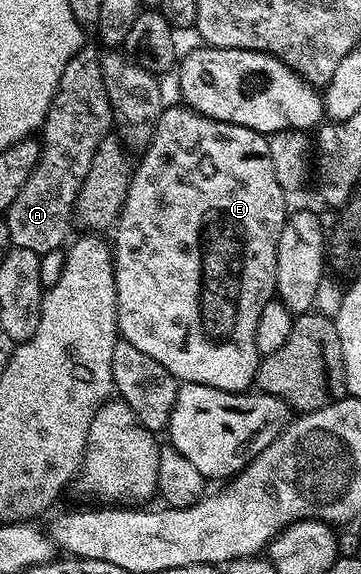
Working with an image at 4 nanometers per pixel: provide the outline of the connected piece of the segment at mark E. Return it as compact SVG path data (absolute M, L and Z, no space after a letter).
M179 105L180 107L165 106L162 114L158 117L156 128L152 134L152 140L148 142L147 147L143 148L140 164L135 164L132 172L132 180L130 181L130 189L126 193L126 201L124 207L120 210L120 218L115 224L116 243L114 239L114 266L116 269L116 326L122 339L129 342L130 345L140 350L145 355L154 358L159 365L165 366L170 374L180 383L201 383L202 385L210 385L214 389L222 389L223 391L243 391L247 392L249 388L255 384L256 371L260 368L260 360L262 356L258 353L258 345L255 341L255 334L258 330L258 317L262 317L262 308L270 302L276 295L276 266L278 265L278 237L282 233L282 225L286 218L286 210L284 211L284 198L286 192L280 187L278 181L275 180L274 166L271 164L270 149L268 148L269 136L259 135L254 129L246 129L242 125L234 125L233 123L223 123L217 119L208 119L202 113L195 111L193 107L187 105Z

